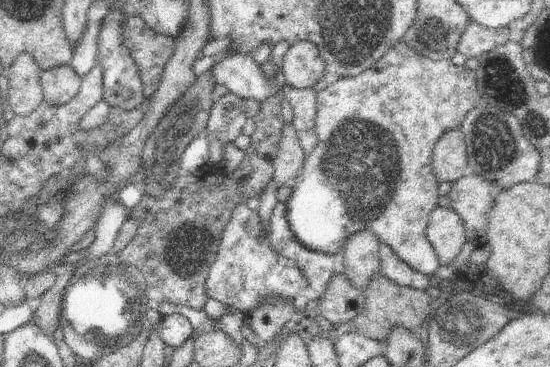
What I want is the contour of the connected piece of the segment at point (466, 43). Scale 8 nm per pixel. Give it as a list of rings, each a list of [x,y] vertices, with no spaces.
[[[470,21],[467,30],[458,40],[457,51],[462,53],[466,60],[473,57],[479,59],[482,54],[510,41],[509,31],[508,27],[490,29],[478,22]]]

